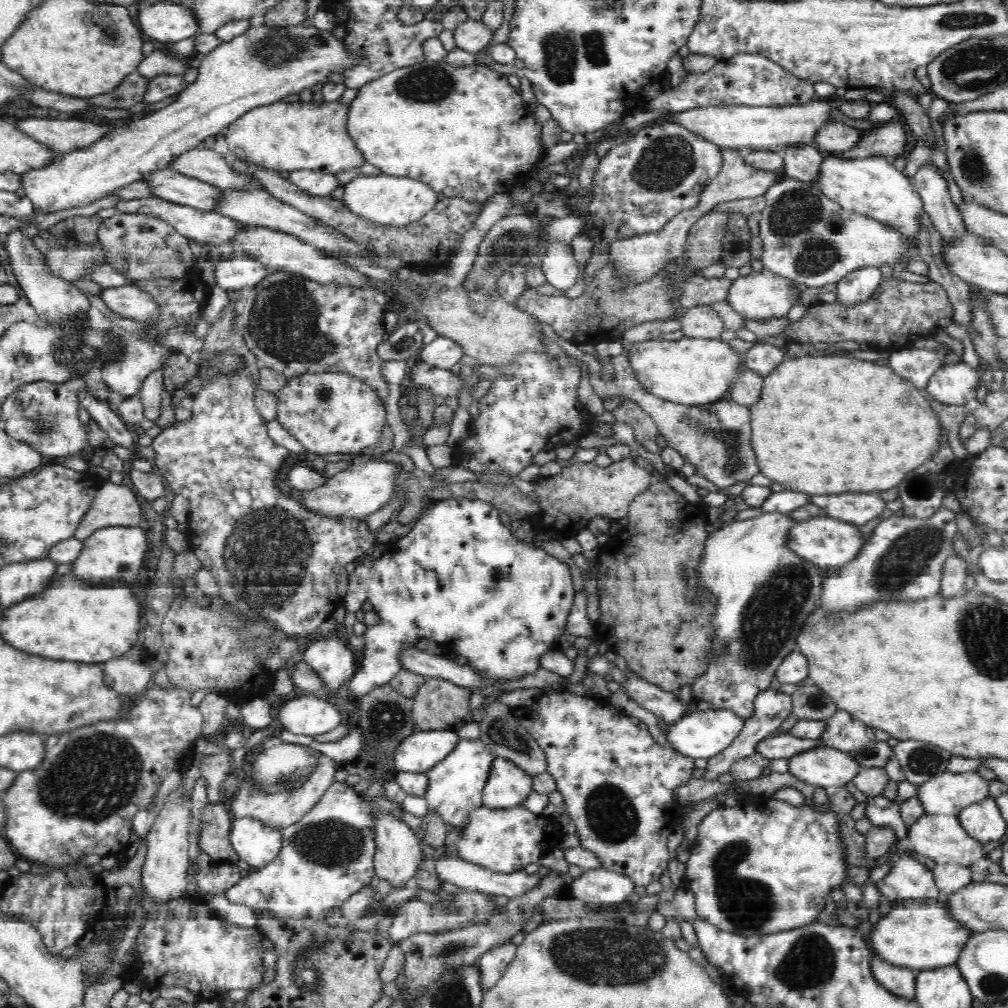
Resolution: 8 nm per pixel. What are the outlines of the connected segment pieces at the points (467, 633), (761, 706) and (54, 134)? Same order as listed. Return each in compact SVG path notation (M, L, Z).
M460 497L444 499L443 501L431 501L412 522L410 532L406 536L402 536L400 540L390 541L384 553L373 554L373 552L367 552L364 557L357 558L358 562L354 566L354 572L349 574L349 589L343 598L342 605L345 608L345 612L352 614L352 612L359 613L364 602L370 602L374 612L379 616L379 622L368 625L361 636L365 640L363 644L364 658L362 658L360 668L353 674L350 684L348 684L349 701L356 703L362 696L369 694L373 689L390 683L390 680L402 671L402 663L400 663L402 648L404 646L414 647L422 638L428 638L428 640L434 640L434 642L452 642L456 654L468 658L471 670L488 684L519 680L527 674L532 674L539 668L540 656L550 650L552 642L558 636L564 634L564 624L566 624L566 618L568 618L568 614L572 610L572 604L574 604L574 595L576 592L573 587L571 569L567 564L558 560L558 558L550 556L541 547L538 549L532 542L524 543L524 541L520 541L514 537L509 527L504 526L500 521L498 513L499 510L496 507L478 499Z
M772 688L760 692L755 699L754 718L745 720L744 728L735 738L733 744L730 744L729 748L726 748L721 754L708 759L708 765L704 771L704 779L716 780L719 774L728 773L732 764L735 764L738 760L754 755L756 744L765 740L766 737L779 733L781 724L790 716L792 710L793 701L788 694L773 690Z
M45 113L24 117L14 124L19 132L61 154L88 147L111 130L109 125L77 119L52 119Z

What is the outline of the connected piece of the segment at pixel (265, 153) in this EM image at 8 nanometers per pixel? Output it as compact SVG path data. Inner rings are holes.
M317 97L309 103L282 101L256 106L227 126L224 138L228 143L228 155L232 159L247 160L270 170L313 170L322 172L340 172L346 168L356 168L364 164L364 155L358 150L348 131L348 106L331 99Z

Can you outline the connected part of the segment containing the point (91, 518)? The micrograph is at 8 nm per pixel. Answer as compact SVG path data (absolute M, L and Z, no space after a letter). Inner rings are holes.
M106 482L98 489L93 504L73 534L74 538L88 538L98 529L109 526L138 526L142 508L126 484L118 485Z

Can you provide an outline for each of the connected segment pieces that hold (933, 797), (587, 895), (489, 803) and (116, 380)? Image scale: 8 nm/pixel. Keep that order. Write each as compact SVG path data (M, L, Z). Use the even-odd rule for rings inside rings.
M943 772L918 785L916 797L927 817L949 815L959 817L962 809L980 802L989 794L989 780L977 772Z
M600 867L587 869L574 877L566 896L578 899L589 907L598 904L617 904L635 898L634 881L624 874Z
M504 758L494 761L483 790L483 805L494 809L513 809L530 794L532 776Z
M133 338L124 340L127 352L118 361L102 369L101 380L110 392L128 398L138 394L148 374L162 367L174 350L157 340Z

